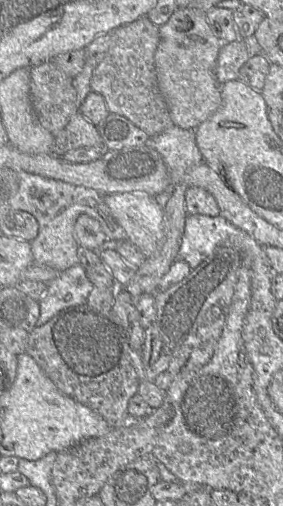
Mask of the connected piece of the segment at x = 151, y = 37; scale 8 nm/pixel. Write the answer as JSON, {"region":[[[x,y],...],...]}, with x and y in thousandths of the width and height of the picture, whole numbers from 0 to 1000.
{"region":[[[509,32],[375,67],[396,69],[396,87],[329,140],[322,180],[364,190],[389,223],[456,235],[544,273],[611,247],[558,172],[544,125],[562,83],[562,51]]]}

